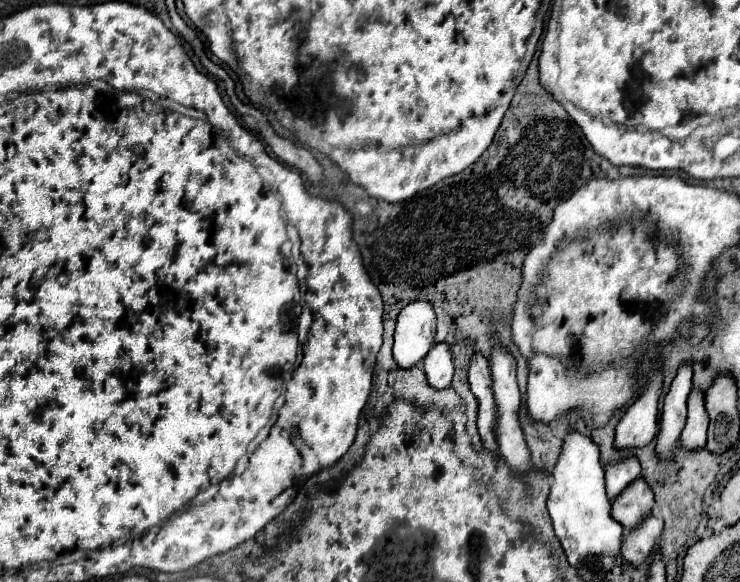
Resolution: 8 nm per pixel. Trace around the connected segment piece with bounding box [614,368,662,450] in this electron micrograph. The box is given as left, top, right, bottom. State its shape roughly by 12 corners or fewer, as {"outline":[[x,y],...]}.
{"outline":[[656,368],[616,426],[616,450],[642,448],[658,432]]}

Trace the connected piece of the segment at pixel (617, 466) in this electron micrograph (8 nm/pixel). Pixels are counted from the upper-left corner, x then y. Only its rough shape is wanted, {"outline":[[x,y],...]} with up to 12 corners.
{"outline":[[634,456],[606,466],[608,498],[614,500],[640,476]]}

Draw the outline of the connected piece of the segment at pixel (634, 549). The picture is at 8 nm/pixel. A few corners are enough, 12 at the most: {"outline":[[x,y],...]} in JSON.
{"outline":[[656,512],[636,532],[624,534],[622,556],[642,566],[662,534]]}

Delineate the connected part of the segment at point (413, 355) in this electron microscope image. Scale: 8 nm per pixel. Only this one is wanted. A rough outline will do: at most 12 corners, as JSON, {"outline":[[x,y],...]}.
{"outline":[[412,302],[394,332],[394,362],[416,366],[434,346],[436,314]]}

